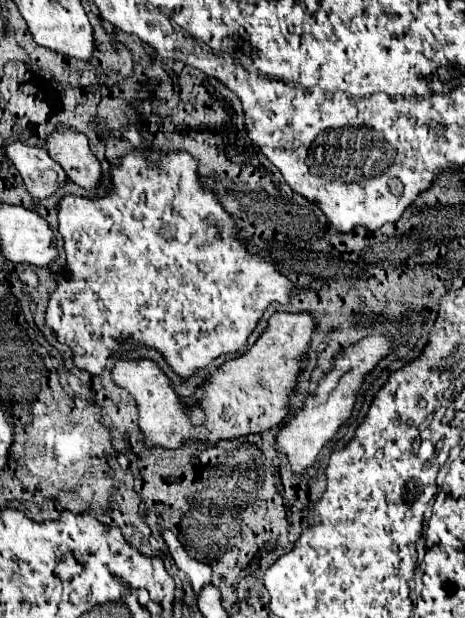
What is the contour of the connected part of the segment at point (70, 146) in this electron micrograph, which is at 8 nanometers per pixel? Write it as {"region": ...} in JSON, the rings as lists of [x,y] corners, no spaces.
{"region":[[[58,128],[58,132],[48,138],[48,154],[66,170],[68,178],[70,178],[74,184],[82,186],[84,190],[96,190],[96,188],[100,186],[102,168],[100,168],[98,158],[90,152],[90,148],[88,148],[88,138],[86,138],[84,134],[72,132],[70,128]]]}

